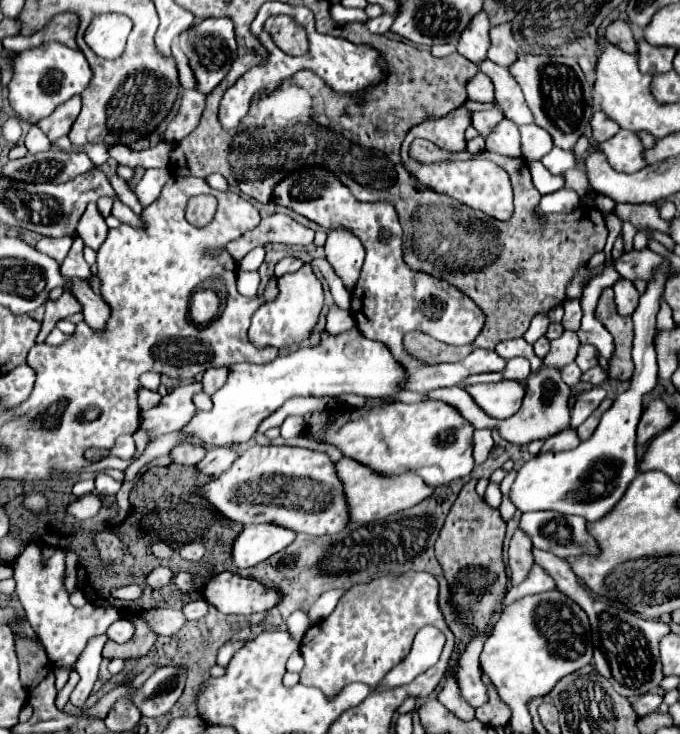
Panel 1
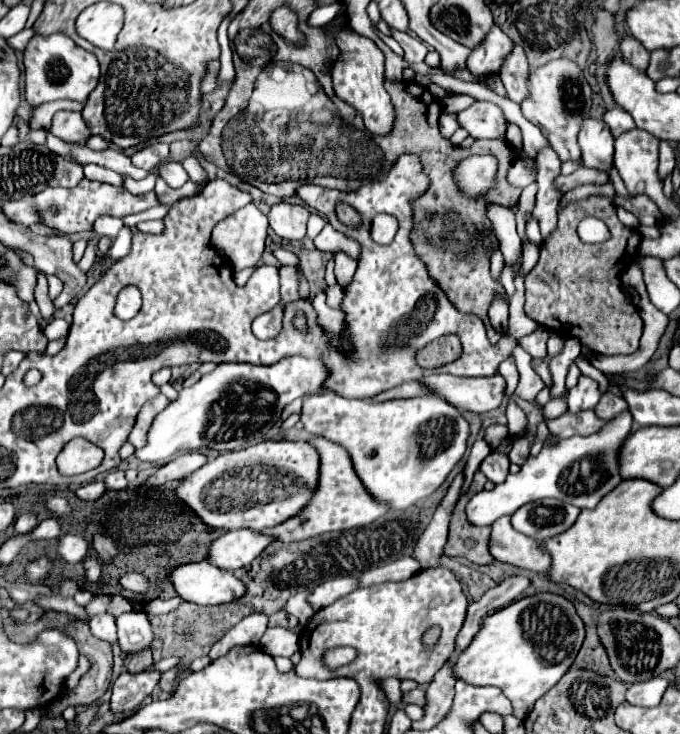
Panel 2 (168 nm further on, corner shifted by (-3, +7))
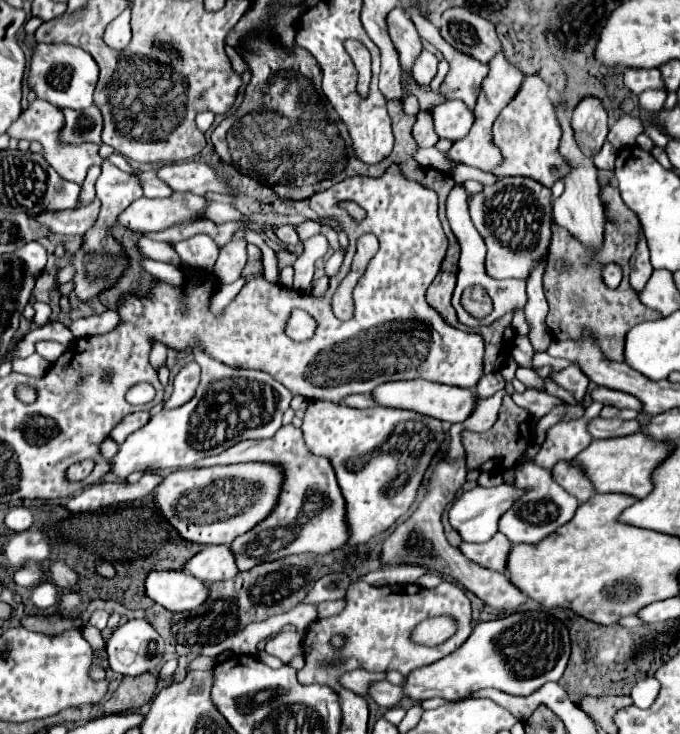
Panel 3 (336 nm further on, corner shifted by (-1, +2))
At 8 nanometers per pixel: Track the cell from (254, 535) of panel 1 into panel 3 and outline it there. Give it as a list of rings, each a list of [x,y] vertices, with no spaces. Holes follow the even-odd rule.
[[[221,544],[221,546],[205,546],[183,566],[183,572],[197,576],[205,584],[213,584],[237,576],[239,570],[231,548]]]

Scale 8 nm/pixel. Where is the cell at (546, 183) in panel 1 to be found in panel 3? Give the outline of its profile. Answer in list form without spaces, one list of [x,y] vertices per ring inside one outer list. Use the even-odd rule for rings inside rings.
[[[458,163],[454,168],[452,177],[457,183],[464,183],[467,180],[475,180],[482,184],[493,184],[497,176],[492,173],[483,172],[480,169]]]

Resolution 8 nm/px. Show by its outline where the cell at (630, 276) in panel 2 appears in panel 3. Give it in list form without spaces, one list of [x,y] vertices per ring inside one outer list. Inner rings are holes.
[[[643,229],[639,230],[639,246],[637,252],[631,258],[631,288],[633,290],[641,290],[647,284],[647,278],[653,274],[653,266],[649,262],[649,248],[647,248],[647,241],[643,234]]]

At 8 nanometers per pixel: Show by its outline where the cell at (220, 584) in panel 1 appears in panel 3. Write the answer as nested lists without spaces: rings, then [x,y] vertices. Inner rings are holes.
[[[167,570],[151,572],[147,576],[145,594],[169,612],[183,612],[203,604],[207,600],[209,588],[187,572]]]

